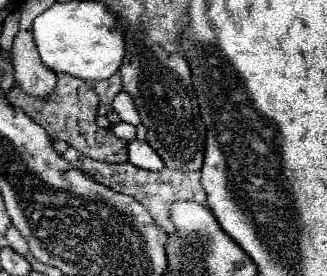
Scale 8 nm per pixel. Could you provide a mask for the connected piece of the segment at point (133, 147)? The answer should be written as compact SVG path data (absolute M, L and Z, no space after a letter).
M134 139L128 145L128 161L148 171L158 171L164 167L164 161L158 157L158 153L146 141L138 141L138 139Z

